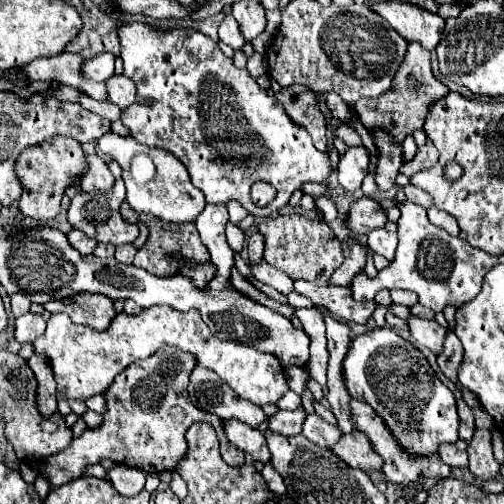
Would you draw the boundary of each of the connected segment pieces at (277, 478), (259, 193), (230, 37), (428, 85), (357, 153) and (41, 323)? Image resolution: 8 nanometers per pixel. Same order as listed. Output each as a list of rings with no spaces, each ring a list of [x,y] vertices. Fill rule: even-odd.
[[[267,463],[267,465],[263,467],[261,475],[263,475],[263,479],[265,479],[267,487],[269,487],[273,493],[277,493],[277,495],[285,495],[285,493],[287,493],[287,487],[285,487],[285,483],[283,483],[281,475],[277,475],[277,471],[273,469],[273,465],[271,465],[271,463]]]
[[[257,181],[251,187],[251,195],[253,195],[253,201],[257,201],[259,205],[265,205],[265,203],[269,203],[275,197],[275,189],[269,183],[265,183],[265,181]]]
[[[227,15],[227,17],[223,19],[223,23],[219,25],[219,39],[221,39],[223,43],[231,45],[235,51],[245,45],[245,39],[241,39],[241,33],[237,31],[237,21],[235,21],[231,15]]]
[[[409,43],[407,53],[403,57],[403,63],[399,65],[397,73],[393,75],[391,89],[385,95],[379,95],[377,99],[359,99],[353,109],[357,111],[361,123],[371,129],[371,127],[381,127],[389,131],[397,141],[403,141],[407,135],[411,135],[415,129],[421,129],[425,123],[425,115],[429,111],[429,103],[433,99],[441,99],[449,89],[435,79],[431,73],[431,63],[429,63],[429,51],[423,49],[419,43]]]
[[[363,145],[347,147],[337,165],[337,177],[341,187],[345,187],[347,191],[359,189],[363,177],[367,175],[367,165],[369,165],[369,153]]]
[[[25,313],[25,315],[15,319],[15,339],[21,345],[23,343],[33,343],[33,339],[43,335],[43,331],[45,331],[45,319],[41,315]]]

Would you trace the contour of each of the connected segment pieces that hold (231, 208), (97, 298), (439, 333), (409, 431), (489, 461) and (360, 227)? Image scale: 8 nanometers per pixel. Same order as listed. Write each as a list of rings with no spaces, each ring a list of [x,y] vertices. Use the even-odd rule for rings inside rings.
[[[235,199],[227,201],[227,211],[229,211],[229,219],[231,219],[233,223],[239,223],[241,219],[247,217],[247,209],[245,209],[239,201],[235,201]]]
[[[101,293],[71,295],[67,299],[49,301],[43,307],[49,313],[67,313],[73,323],[93,327],[95,331],[105,331],[117,315],[113,307],[113,299]]]
[[[411,315],[407,319],[407,325],[409,325],[413,339],[419,345],[429,347],[433,353],[441,353],[443,341],[445,341],[445,329],[437,321],[429,321],[429,319],[421,319],[421,317]]]
[[[373,329],[351,339],[343,359],[343,381],[353,399],[361,399],[375,409],[399,447],[409,455],[433,455],[439,445],[459,439],[453,393],[439,381],[425,355],[393,329]]]
[[[475,429],[467,447],[469,471],[479,479],[493,479],[497,475],[497,461],[491,449],[491,429]]]
[[[357,199],[347,211],[345,225],[355,235],[369,235],[373,229],[385,225],[385,211],[373,199]]]

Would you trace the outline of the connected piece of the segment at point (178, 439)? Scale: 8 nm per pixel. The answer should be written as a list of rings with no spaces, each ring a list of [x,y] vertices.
[[[161,347],[153,357],[139,361],[137,365],[129,365],[121,375],[117,375],[105,393],[107,413],[103,415],[103,425],[97,429],[87,429],[81,437],[75,437],[65,451],[45,459],[45,463],[39,467],[39,473],[55,489],[71,479],[81,477],[89,465],[101,463],[101,459],[111,459],[119,465],[135,467],[145,473],[175,471],[177,461],[183,459],[183,451],[187,451],[185,431],[189,423],[195,421],[207,421],[213,425],[221,441],[221,457],[227,465],[243,465],[245,455],[225,437],[223,421],[207,411],[197,409],[189,401],[187,385],[195,365],[197,359],[179,347]]]

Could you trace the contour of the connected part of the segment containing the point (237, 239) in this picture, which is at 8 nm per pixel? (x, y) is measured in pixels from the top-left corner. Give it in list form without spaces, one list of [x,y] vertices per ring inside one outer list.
[[[227,223],[227,243],[235,253],[239,253],[243,249],[243,243],[245,243],[243,231],[233,223]]]

